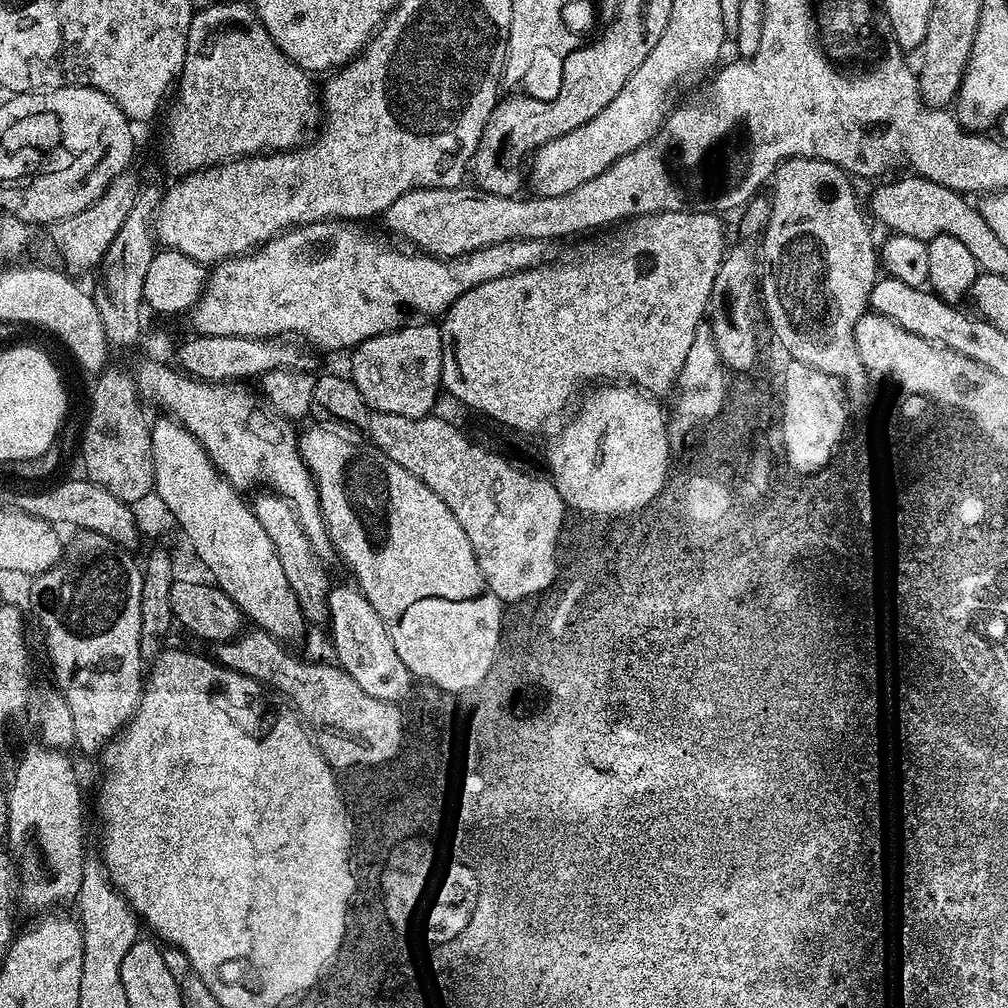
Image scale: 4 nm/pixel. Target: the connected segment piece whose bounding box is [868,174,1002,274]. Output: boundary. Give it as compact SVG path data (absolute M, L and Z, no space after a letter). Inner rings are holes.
M915 174L909 177L878 188L876 186L871 191L868 202L875 218L890 228L889 231L924 243L938 236L958 238L958 242L974 255L977 267L985 273L993 274L996 270L996 246L1002 246L1002 242L994 235L994 230L986 226L979 207L975 203L967 204L964 201L967 199L961 193L940 183Z

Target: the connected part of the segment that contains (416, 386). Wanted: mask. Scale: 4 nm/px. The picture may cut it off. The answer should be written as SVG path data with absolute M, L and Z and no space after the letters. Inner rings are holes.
M408 322L381 336L370 338L351 349L350 379L372 412L422 418L433 411L442 385L442 334L436 322Z

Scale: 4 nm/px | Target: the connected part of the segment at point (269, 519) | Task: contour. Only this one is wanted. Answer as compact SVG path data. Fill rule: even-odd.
M260 490L256 494L257 496L250 500L252 513L258 518L262 530L266 530L270 542L274 542L274 554L278 554L278 562L286 573L286 582L290 582L290 590L294 590L294 598L298 598L298 606L305 621L309 625L327 625L330 583L328 584L327 572L320 565L321 557L310 546L296 512L288 500L271 490Z

